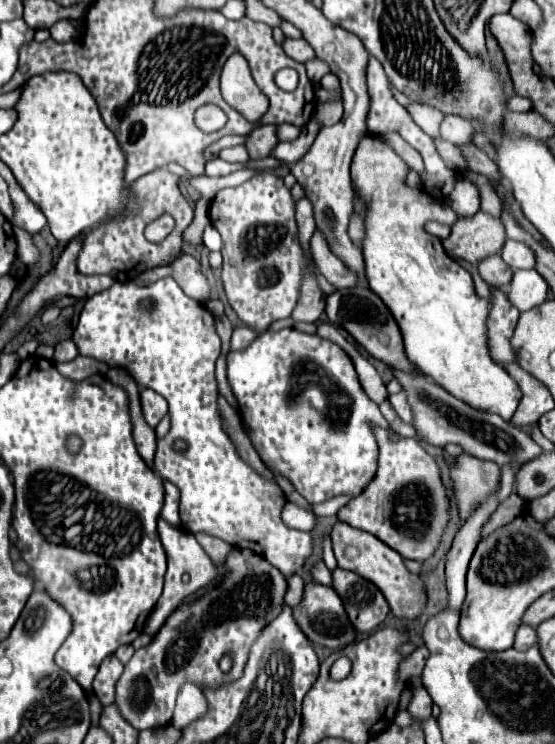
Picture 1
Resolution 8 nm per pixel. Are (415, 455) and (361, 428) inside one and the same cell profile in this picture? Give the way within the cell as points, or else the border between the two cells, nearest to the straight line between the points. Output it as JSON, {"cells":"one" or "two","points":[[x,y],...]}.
{"cells":"two","points":[[350,499],[356,498],[363,493],[363,490],[371,483],[371,480],[375,478],[378,470],[379,449],[372,427],[379,425],[390,430]]}

